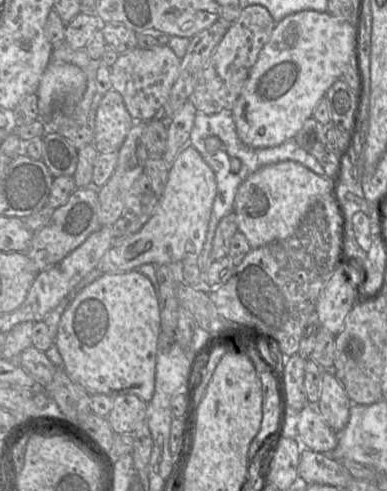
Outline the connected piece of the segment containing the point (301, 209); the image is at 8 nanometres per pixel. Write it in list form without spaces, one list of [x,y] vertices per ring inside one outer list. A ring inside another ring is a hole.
[[[295,161],[266,165],[250,174],[238,187],[233,212],[238,221],[238,231],[243,233],[251,249],[291,237],[310,208],[322,197],[334,196],[335,181],[319,176]]]

